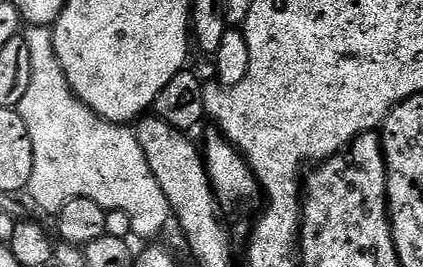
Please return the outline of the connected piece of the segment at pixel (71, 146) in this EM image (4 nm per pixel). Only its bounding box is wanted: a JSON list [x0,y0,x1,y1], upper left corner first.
[17,27,172,239]

